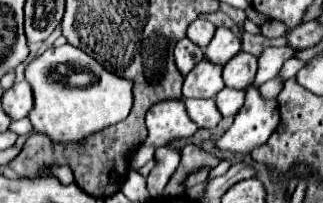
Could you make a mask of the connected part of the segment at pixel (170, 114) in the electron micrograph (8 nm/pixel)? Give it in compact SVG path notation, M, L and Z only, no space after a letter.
M166 101L150 107L146 113L146 127L148 139L132 157L134 171L142 169L154 157L158 147L164 147L176 139L188 139L198 131L196 123L192 123L186 115L184 101Z

